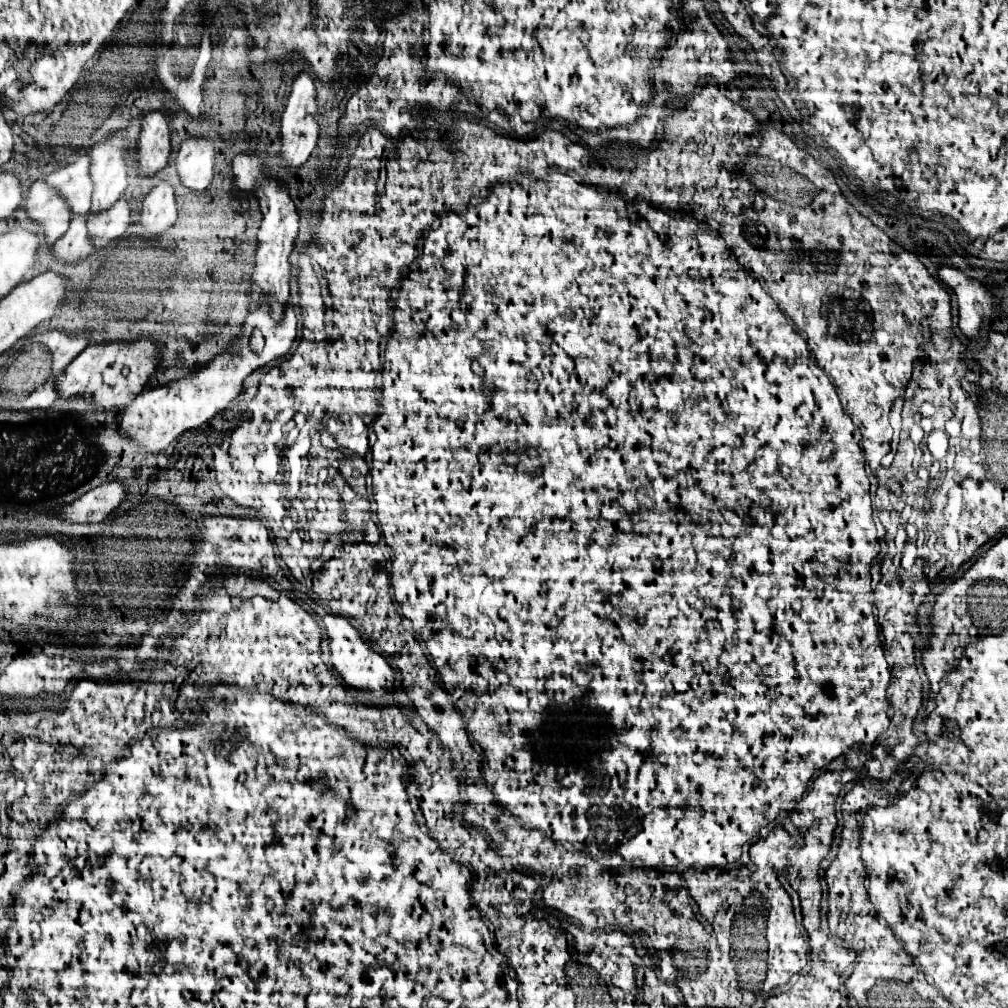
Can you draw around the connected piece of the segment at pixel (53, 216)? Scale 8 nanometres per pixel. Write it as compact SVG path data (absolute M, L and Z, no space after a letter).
M35 182L23 204L27 218L39 224L39 234L43 234L45 244L53 246L69 228L69 208L65 208L65 200L53 192L53 188L45 188L45 182Z

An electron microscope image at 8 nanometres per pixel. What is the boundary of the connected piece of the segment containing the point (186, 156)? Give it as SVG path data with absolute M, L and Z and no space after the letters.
M187 138L177 152L177 176L179 182L193 190L205 192L213 180L213 148L209 148L209 140L193 140Z

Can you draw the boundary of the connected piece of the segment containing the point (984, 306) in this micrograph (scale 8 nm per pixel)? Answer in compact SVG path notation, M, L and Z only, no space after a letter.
M941 266L939 276L953 288L959 300L959 328L965 336L977 336L977 328L985 318L995 316L995 304L985 286L967 278L961 270Z

